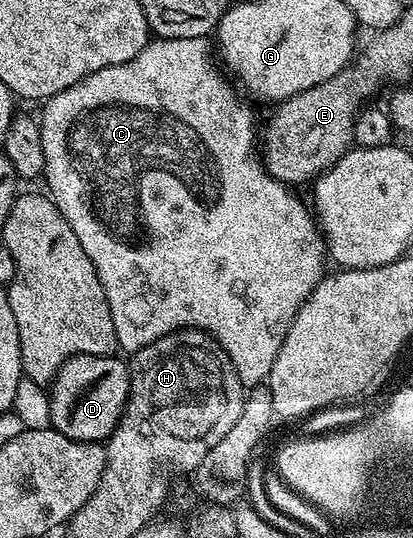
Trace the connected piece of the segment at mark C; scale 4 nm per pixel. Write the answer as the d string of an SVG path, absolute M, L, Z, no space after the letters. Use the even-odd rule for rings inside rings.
M153 37L146 48L134 56L134 60L126 60L126 64L114 64L110 68L98 68L98 72L90 72L90 76L78 80L78 84L70 84L70 88L47 99L43 103L44 111L38 114L44 157L42 178L48 181L48 197L58 212L62 212L66 224L74 228L78 244L82 244L86 256L90 256L98 272L98 280L110 304L117 347L121 351L135 352L162 336L173 334L175 330L204 330L226 352L234 364L234 372L238 372L240 383L245 388L251 388L267 379L294 316L312 295L321 278L325 277L326 247L309 203L305 199L303 202L291 185L285 185L264 169L258 153L256 118L251 108L232 91L231 84L220 75L221 67L214 61L214 50L210 42L208 47L208 42L207 37Z

